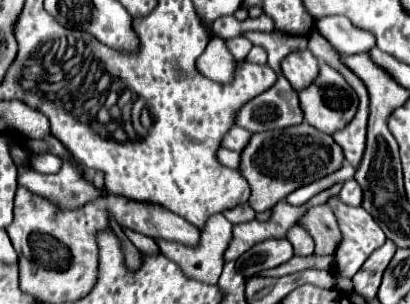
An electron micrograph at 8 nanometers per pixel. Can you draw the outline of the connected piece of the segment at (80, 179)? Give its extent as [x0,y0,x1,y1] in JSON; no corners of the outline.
[18,157,106,209]

